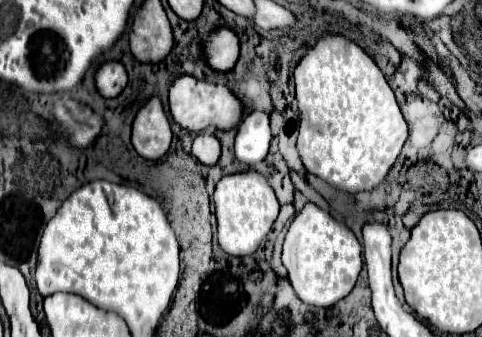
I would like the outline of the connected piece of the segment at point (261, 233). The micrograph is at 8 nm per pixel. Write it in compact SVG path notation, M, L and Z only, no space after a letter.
M257 171L225 175L215 187L213 201L215 201L215 215L219 225L219 233L217 233L219 245L225 253L235 257L251 255L253 251L257 251L259 243L271 231L271 225L279 213L279 203L273 193L273 187Z

